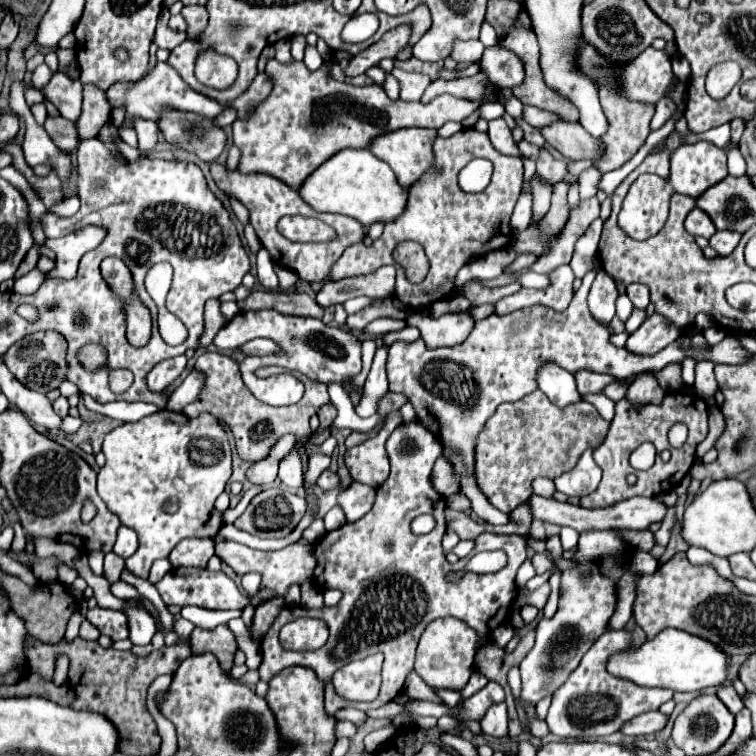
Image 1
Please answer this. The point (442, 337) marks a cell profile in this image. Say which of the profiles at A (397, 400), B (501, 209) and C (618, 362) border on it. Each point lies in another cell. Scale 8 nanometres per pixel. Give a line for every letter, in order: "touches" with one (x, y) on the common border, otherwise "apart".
A: apart
B: touches (417, 311)
C: touches (446, 346)

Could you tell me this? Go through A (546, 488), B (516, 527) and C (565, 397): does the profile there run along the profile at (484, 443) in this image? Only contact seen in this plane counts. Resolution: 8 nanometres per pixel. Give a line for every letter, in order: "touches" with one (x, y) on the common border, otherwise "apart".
A: touches (538, 477)
B: touches (517, 506)
C: touches (553, 402)

